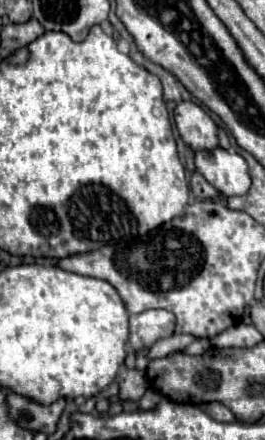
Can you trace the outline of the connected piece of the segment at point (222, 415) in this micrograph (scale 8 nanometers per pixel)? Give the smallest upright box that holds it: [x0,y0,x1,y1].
[199,402,235,422]

